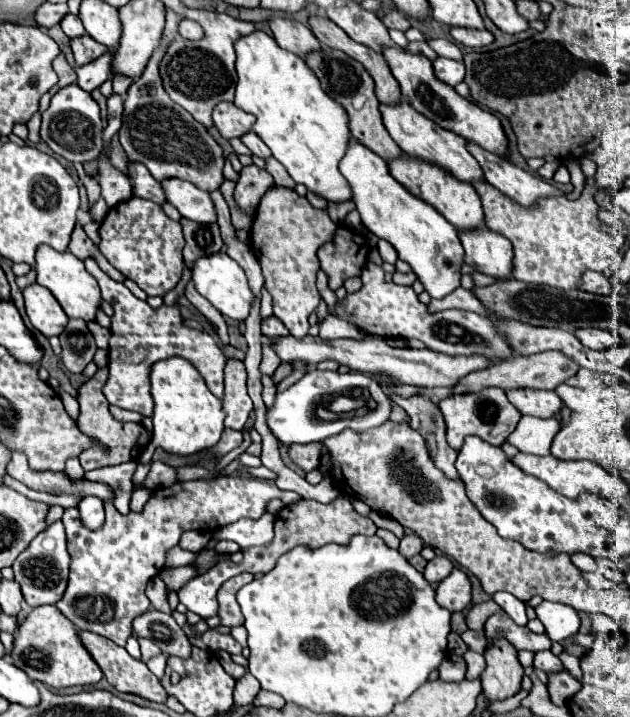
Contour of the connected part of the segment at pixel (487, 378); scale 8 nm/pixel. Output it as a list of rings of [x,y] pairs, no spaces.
[[[540,352],[540,354],[532,354],[532,356],[512,356],[504,362],[496,362],[492,366],[488,366],[486,370],[478,370],[474,374],[468,374],[466,378],[462,378],[462,382],[458,382],[458,386],[454,386],[450,390],[450,396],[480,392],[480,390],[490,388],[490,386],[498,386],[504,392],[512,390],[512,388],[554,390],[556,386],[560,386],[564,380],[568,380],[576,372],[578,372],[578,364],[572,362],[570,358],[566,358],[564,354],[558,354],[558,352]]]

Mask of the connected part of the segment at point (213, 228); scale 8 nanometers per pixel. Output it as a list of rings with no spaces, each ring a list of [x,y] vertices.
[[[182,218],[180,224],[184,228],[184,238],[186,238],[184,262],[190,270],[198,258],[220,252],[222,238],[220,238],[218,224],[198,224],[198,222],[192,222],[186,218]]]

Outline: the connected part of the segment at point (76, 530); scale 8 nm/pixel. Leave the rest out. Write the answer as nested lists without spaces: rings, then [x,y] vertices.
[[[222,476],[214,480],[190,480],[190,482],[174,482],[170,488],[156,490],[150,500],[146,502],[140,514],[130,512],[122,516],[112,502],[104,502],[105,522],[102,528],[90,530],[82,526],[80,514],[76,508],[68,508],[64,512],[64,526],[68,536],[68,552],[72,558],[70,566],[70,582],[62,596],[56,602],[56,608],[80,630],[90,630],[100,636],[106,636],[118,646],[126,646],[128,636],[132,634],[132,618],[146,612],[150,600],[146,596],[146,584],[164,568],[164,554],[172,546],[178,544],[184,530],[200,530],[200,532],[214,532],[222,526],[228,526],[240,518],[260,518],[266,512],[270,500],[280,498],[284,504],[294,504],[300,500],[294,492],[282,492],[274,484],[266,480],[250,478],[250,476]]]

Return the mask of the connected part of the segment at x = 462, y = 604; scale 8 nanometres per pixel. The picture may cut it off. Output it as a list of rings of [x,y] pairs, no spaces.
[[[454,568],[452,574],[438,584],[436,602],[450,612],[460,612],[470,604],[470,600],[470,580],[464,574],[464,570]]]

